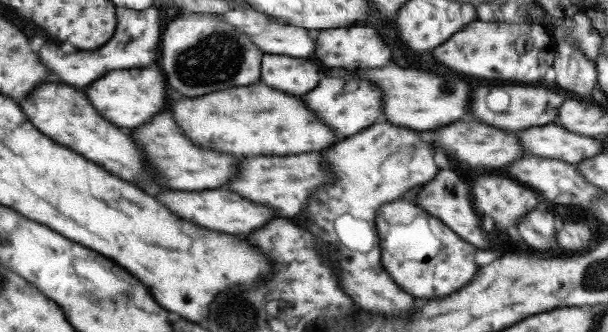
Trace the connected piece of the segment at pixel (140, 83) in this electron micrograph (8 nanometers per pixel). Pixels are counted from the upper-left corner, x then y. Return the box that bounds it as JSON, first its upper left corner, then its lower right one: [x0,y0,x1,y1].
[85,69,167,127]

